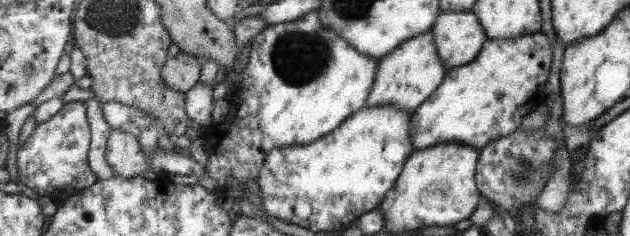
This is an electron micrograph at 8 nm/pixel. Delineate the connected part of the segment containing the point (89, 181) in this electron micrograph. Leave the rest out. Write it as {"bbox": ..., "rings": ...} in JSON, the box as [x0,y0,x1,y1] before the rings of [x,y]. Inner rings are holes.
{"bbox":[16,102,100,206],"rings":[[[84,102],[64,103],[62,109],[52,118],[36,126],[16,154],[19,181],[38,196],[50,197],[58,206],[63,205],[70,196],[91,188],[100,180],[89,166],[92,128],[87,112],[88,105]]]}

